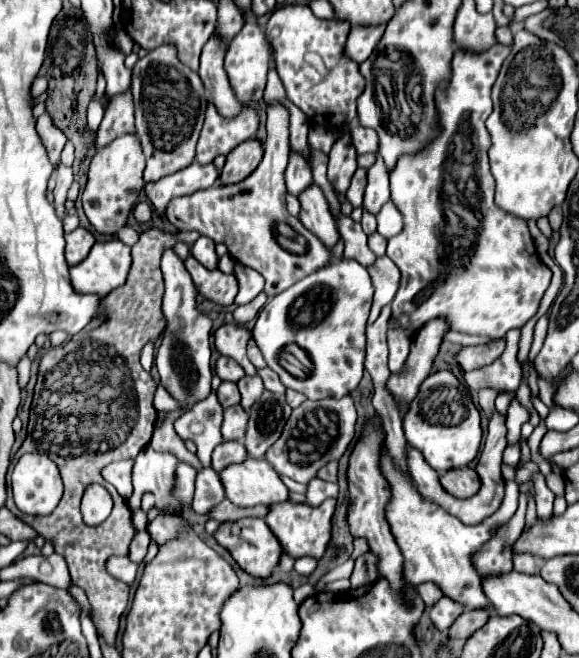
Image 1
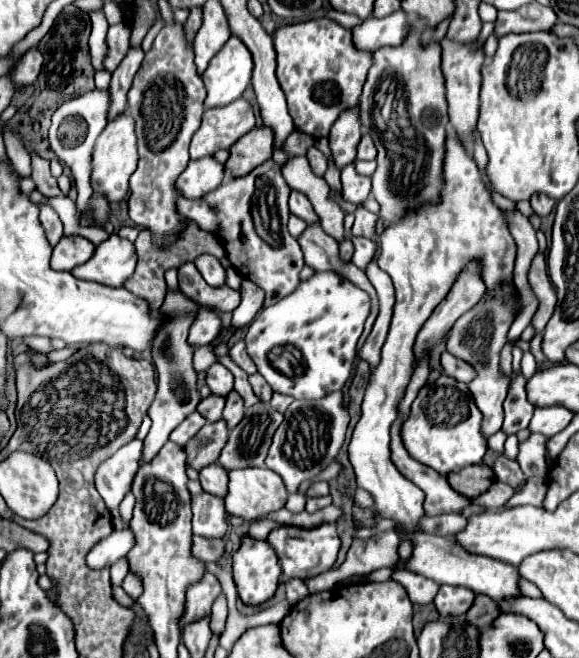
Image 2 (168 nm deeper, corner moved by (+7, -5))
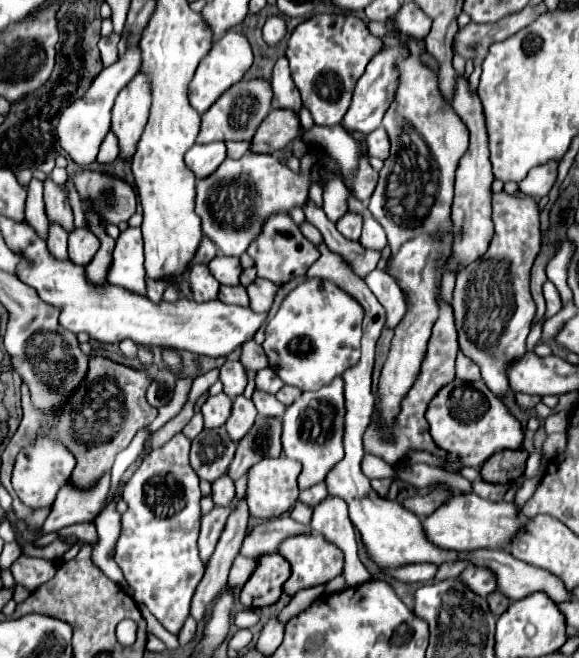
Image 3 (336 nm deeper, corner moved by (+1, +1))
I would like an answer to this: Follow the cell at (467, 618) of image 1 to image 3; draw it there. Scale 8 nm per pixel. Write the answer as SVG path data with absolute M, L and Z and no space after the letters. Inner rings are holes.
M495 590L495 592L491 592L491 594L487 596L487 604L489 604L489 608L491 608L491 612L493 612L495 616L501 616L501 614L507 610L507 606L509 606L509 598L503 596L503 594L499 594L499 592Z

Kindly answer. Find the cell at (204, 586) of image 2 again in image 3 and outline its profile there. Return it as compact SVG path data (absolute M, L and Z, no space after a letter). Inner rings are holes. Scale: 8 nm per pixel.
M237 556L231 566L231 572L229 572L229 588L243 588L243 584L249 580L253 570L255 570L253 558Z

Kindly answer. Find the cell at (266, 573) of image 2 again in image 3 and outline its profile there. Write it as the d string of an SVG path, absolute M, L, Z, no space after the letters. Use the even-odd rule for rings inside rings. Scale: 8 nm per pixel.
M259 556L255 574L251 574L251 578L241 590L241 604L245 608L261 608L275 604L283 592L283 584L287 578L289 562L283 556Z

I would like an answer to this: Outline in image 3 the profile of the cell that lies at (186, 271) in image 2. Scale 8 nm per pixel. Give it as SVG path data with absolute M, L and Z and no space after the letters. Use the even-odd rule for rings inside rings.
M209 272L209 278L207 278L207 284L201 288L201 292L191 292L191 296L193 296L193 300L195 302L207 302L207 300L215 300L217 298L217 294L219 294L219 282L211 276L211 272Z

